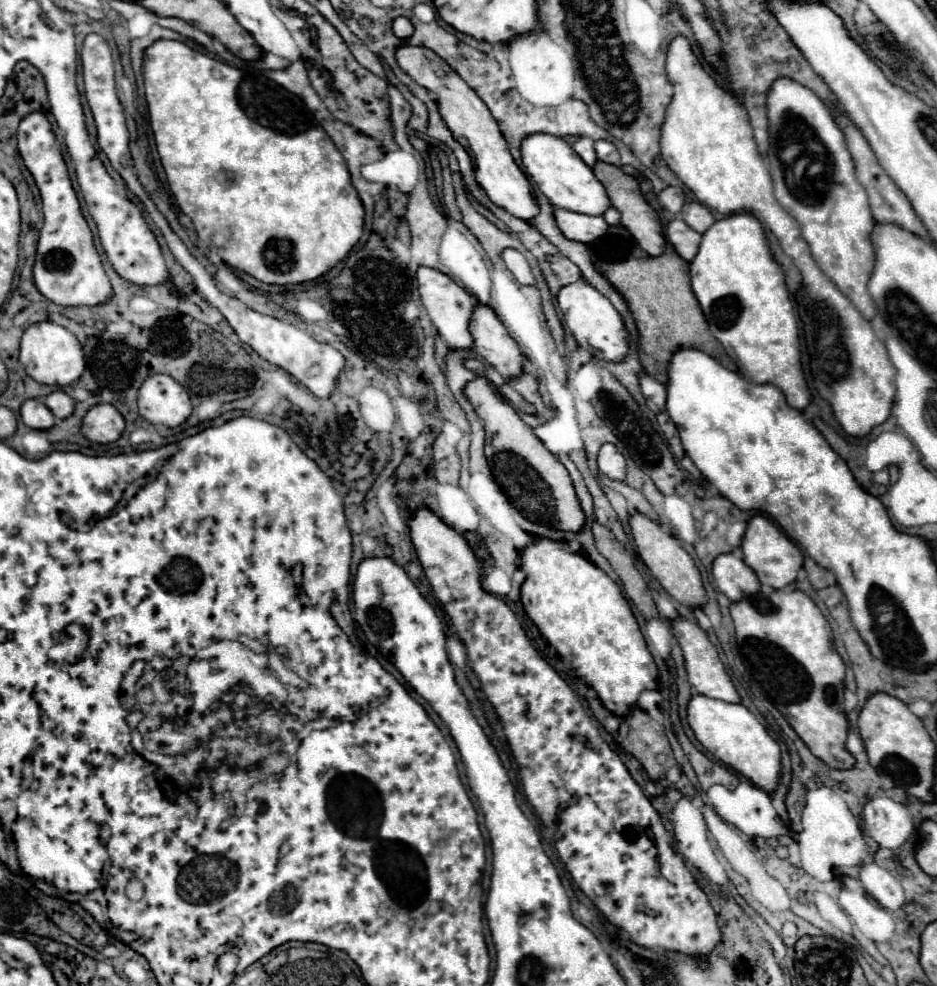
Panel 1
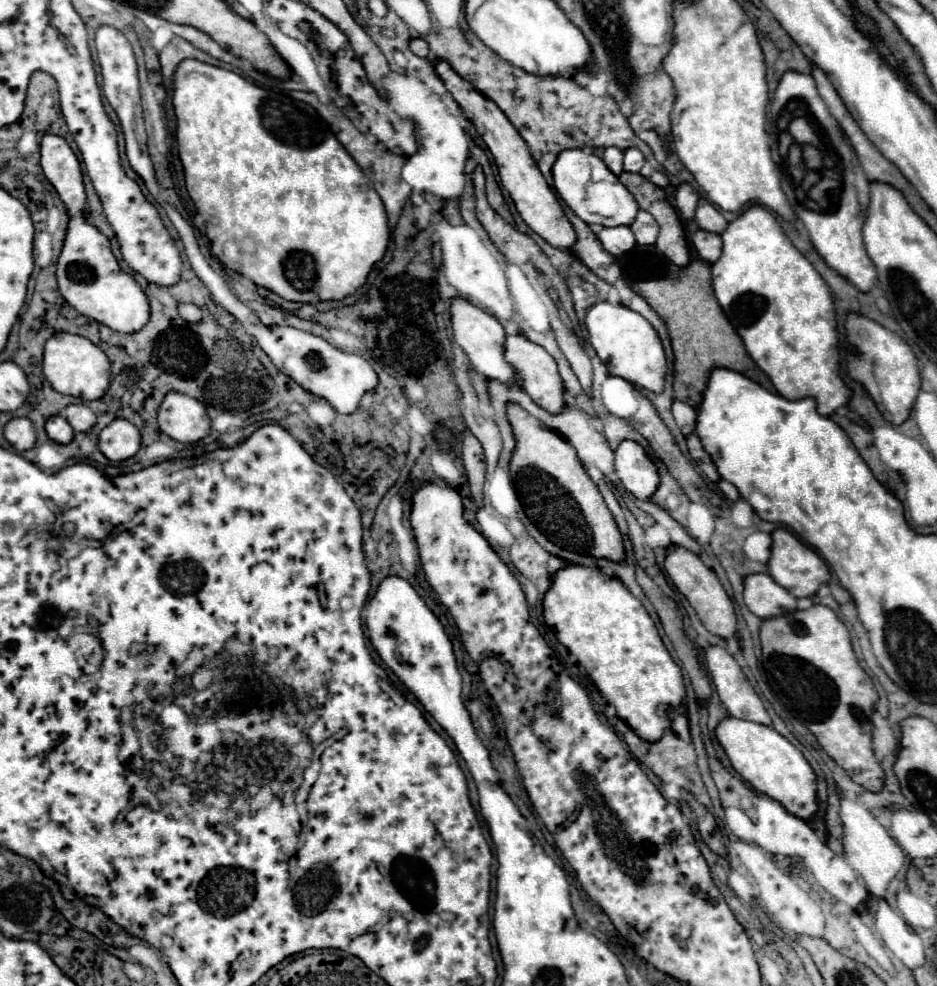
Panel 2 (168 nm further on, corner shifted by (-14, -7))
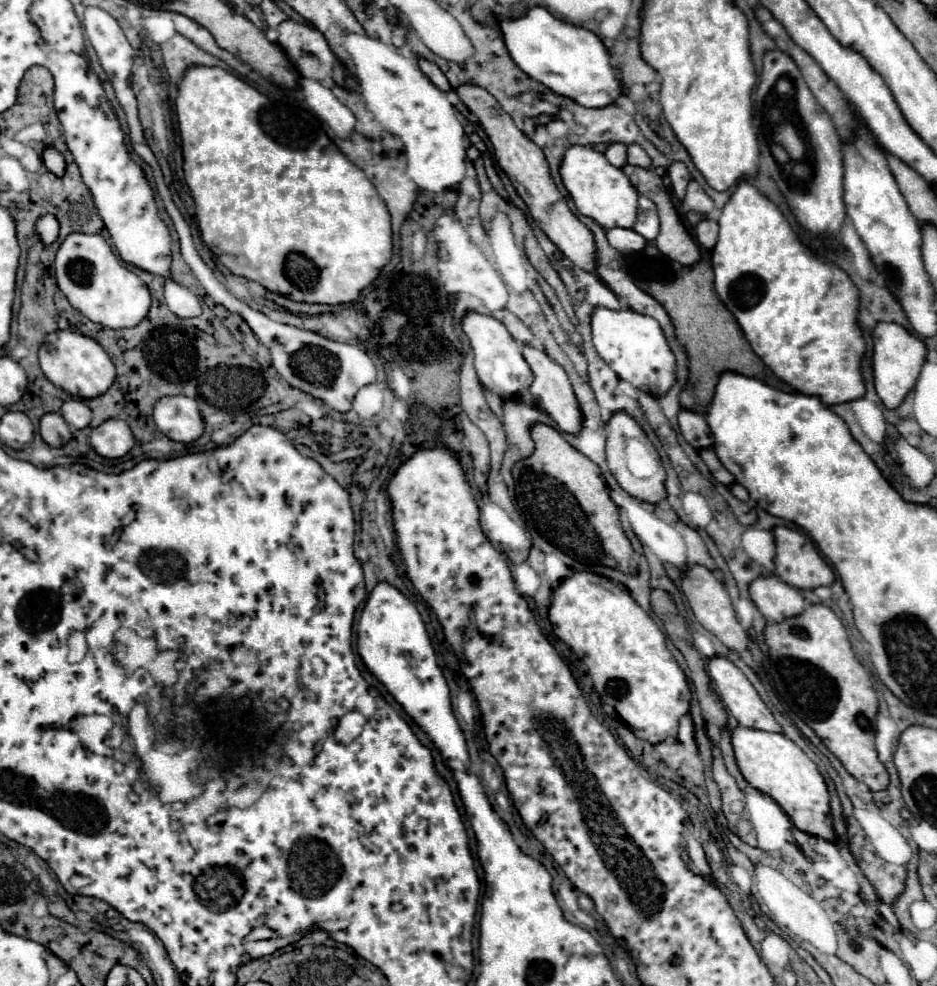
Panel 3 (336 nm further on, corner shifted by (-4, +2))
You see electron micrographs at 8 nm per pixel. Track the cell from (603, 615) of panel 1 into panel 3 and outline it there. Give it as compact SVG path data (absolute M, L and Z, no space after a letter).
M576 571L572 577L564 579L558 589L552 593L550 621L554 625L554 633L572 647L578 657L571 658L576 667L577 660L582 659L594 681L594 689L600 697L610 699L618 715L632 727L632 733L652 745L666 741L668 737L678 735L680 719L690 711L690 687L684 671L674 661L674 655L666 649L666 637L658 629L658 625L650 619L650 615L630 597L628 591L616 589L604 577L594 573Z

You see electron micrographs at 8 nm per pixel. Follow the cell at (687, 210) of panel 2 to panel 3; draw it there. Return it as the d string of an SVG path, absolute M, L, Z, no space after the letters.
M674 161L670 167L668 167L668 177L672 181L672 189L676 193L678 199L684 199L686 195L686 185L690 181L690 173L686 169L686 165L682 161Z

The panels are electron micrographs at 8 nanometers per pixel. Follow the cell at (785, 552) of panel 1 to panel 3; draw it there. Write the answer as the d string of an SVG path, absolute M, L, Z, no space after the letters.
M776 527L776 575L792 587L816 589L834 583L830 565L820 557L812 539L788 527Z

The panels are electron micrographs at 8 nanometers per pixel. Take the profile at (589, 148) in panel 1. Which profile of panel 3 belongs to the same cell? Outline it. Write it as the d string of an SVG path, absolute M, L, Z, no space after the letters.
M612 143L608 145L608 151L604 153L606 159L614 165L614 167L624 167L626 161L626 145L624 143Z

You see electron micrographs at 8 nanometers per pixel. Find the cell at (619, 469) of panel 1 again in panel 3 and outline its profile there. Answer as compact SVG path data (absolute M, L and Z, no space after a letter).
M616 411L606 425L606 437L608 437L608 443L606 443L608 467L614 479L620 483L620 487L632 497L646 503L664 501L666 499L666 487L664 487L666 471L664 471L658 451L654 449L644 429L626 411Z

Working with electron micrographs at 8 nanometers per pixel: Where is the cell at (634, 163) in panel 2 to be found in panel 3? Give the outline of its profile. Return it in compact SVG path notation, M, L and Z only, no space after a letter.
M628 145L628 163L644 167L644 169L652 167L652 159L648 157L648 153L640 145Z

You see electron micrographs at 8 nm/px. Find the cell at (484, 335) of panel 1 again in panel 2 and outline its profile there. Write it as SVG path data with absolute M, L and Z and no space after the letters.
M516 334L516 336L506 336L506 342L504 342L504 360L512 366L512 370L516 372L516 378L520 382L520 386L528 392L528 396L538 404L538 406L544 406L544 410L556 414L562 410L564 406L564 400L562 400L562 378L556 370L556 362L554 358L538 344L530 342L528 338L524 338L522 334Z

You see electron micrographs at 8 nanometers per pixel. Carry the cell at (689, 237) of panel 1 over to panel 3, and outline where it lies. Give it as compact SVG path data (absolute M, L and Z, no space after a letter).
M704 219L700 221L696 227L694 227L694 235L698 239L698 243L706 249L712 249L716 245L716 239L718 239L718 223L712 221L712 219Z

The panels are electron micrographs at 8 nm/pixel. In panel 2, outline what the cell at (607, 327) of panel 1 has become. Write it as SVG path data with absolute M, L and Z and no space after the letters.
M596 302L586 310L584 326L588 330L588 342L594 346L598 358L606 364L610 374L620 376L640 388L662 392L666 374L666 356L656 330L648 324L646 318L642 318L634 310L628 310L622 304Z

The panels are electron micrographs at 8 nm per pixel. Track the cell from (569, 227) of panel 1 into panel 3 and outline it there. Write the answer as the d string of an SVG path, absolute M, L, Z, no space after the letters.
M614 227L614 229L608 229L608 241L614 249L618 249L620 253L624 255L630 255L630 253L638 253L642 251L646 245L648 245L648 239L644 239L642 235L638 235L636 231L632 229L622 229L622 227Z

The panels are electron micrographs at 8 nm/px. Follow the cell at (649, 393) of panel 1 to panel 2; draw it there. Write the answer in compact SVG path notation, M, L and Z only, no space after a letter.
M674 400L674 402L672 402L672 416L674 416L678 428L682 430L682 434L692 434L692 432L694 432L696 410L694 410L692 406Z

